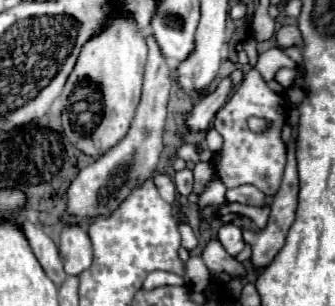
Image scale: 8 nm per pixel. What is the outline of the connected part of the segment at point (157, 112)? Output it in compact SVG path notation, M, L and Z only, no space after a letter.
M147 38L149 46L149 58L145 66L145 78L143 78L143 96L139 102L139 108L135 112L135 118L131 122L131 128L127 136L115 144L109 152L99 156L93 164L85 166L79 176L73 180L69 192L67 192L67 208L65 218L77 220L79 224L87 226L91 222L91 216L101 216L107 212L113 212L119 206L119 200L139 184L139 180L145 180L147 176L153 176L155 166L159 162L159 154L163 150L161 134L165 126L165 114L167 114L167 98L171 90L171 74L165 56L159 52L159 46L155 40Z

